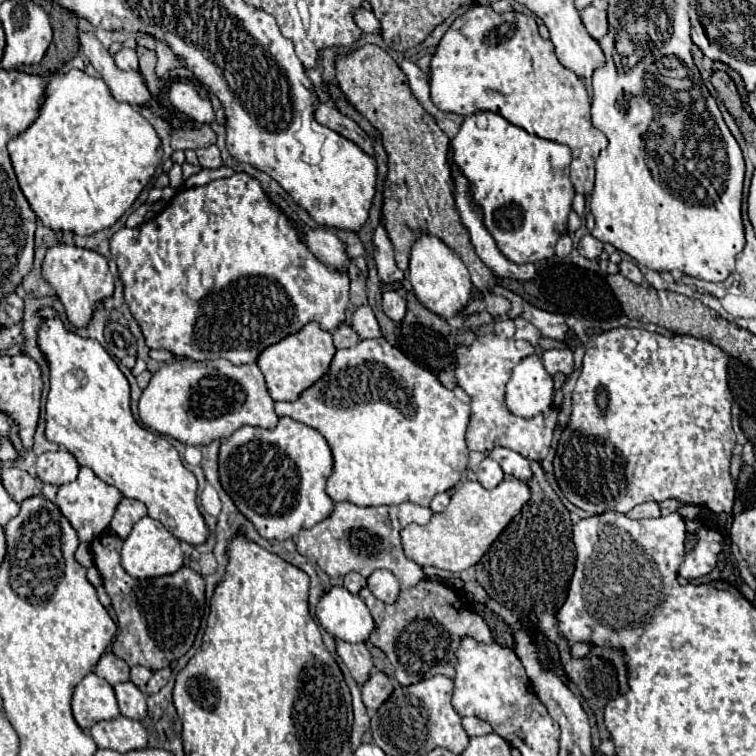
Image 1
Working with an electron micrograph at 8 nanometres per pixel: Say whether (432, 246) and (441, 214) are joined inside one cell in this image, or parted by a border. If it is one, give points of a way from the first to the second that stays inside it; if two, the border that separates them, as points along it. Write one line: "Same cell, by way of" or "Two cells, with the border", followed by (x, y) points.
Two cells, with the border (406, 275), (408, 273), (409, 256), (413, 244), (423, 234), (432, 234), (443, 240), (464, 262), (471, 277), (474, 292)

